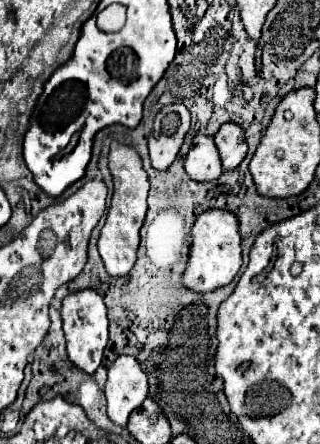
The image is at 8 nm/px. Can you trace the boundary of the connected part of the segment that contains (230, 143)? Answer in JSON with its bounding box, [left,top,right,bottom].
[214,122,248,170]

